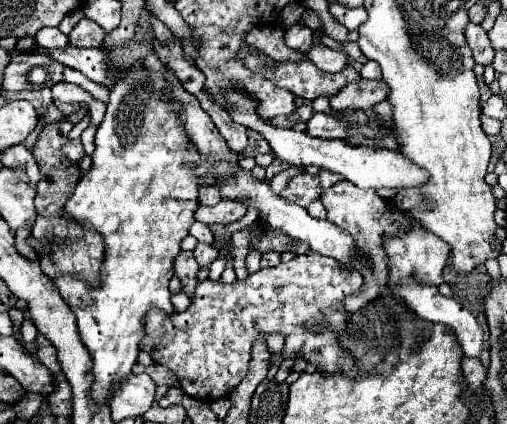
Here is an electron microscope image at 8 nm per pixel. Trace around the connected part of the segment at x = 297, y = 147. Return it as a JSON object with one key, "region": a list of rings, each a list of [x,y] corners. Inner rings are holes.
{"region":[[[228,88],[224,90],[226,102],[228,102],[228,114],[234,122],[262,134],[262,138],[272,146],[276,158],[282,158],[284,162],[290,162],[295,166],[318,166],[318,168],[326,168],[330,172],[338,172],[342,176],[346,176],[352,184],[356,184],[358,188],[372,188],[372,190],[380,190],[380,188],[418,188],[424,186],[426,180],[430,178],[426,170],[422,170],[420,166],[416,166],[414,162],[406,160],[402,156],[402,152],[396,150],[388,150],[388,148],[372,148],[372,146],[354,146],[346,140],[324,140],[324,138],[314,138],[306,132],[296,132],[292,128],[280,128],[270,124],[268,120],[258,118],[256,108],[258,102],[254,98],[250,98],[248,94],[244,94],[238,88]]]}

